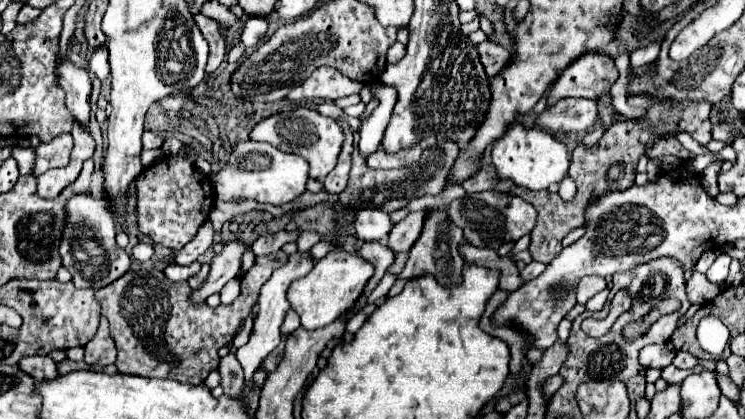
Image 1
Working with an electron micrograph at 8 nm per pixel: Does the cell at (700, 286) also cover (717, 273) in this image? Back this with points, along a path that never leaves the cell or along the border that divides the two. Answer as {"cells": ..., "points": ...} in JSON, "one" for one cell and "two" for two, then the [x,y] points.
{"cells":"two","points":[[704,274],[707,277],[707,280],[709,280],[709,282],[714,282],[715,284],[720,284],[723,286]]}

